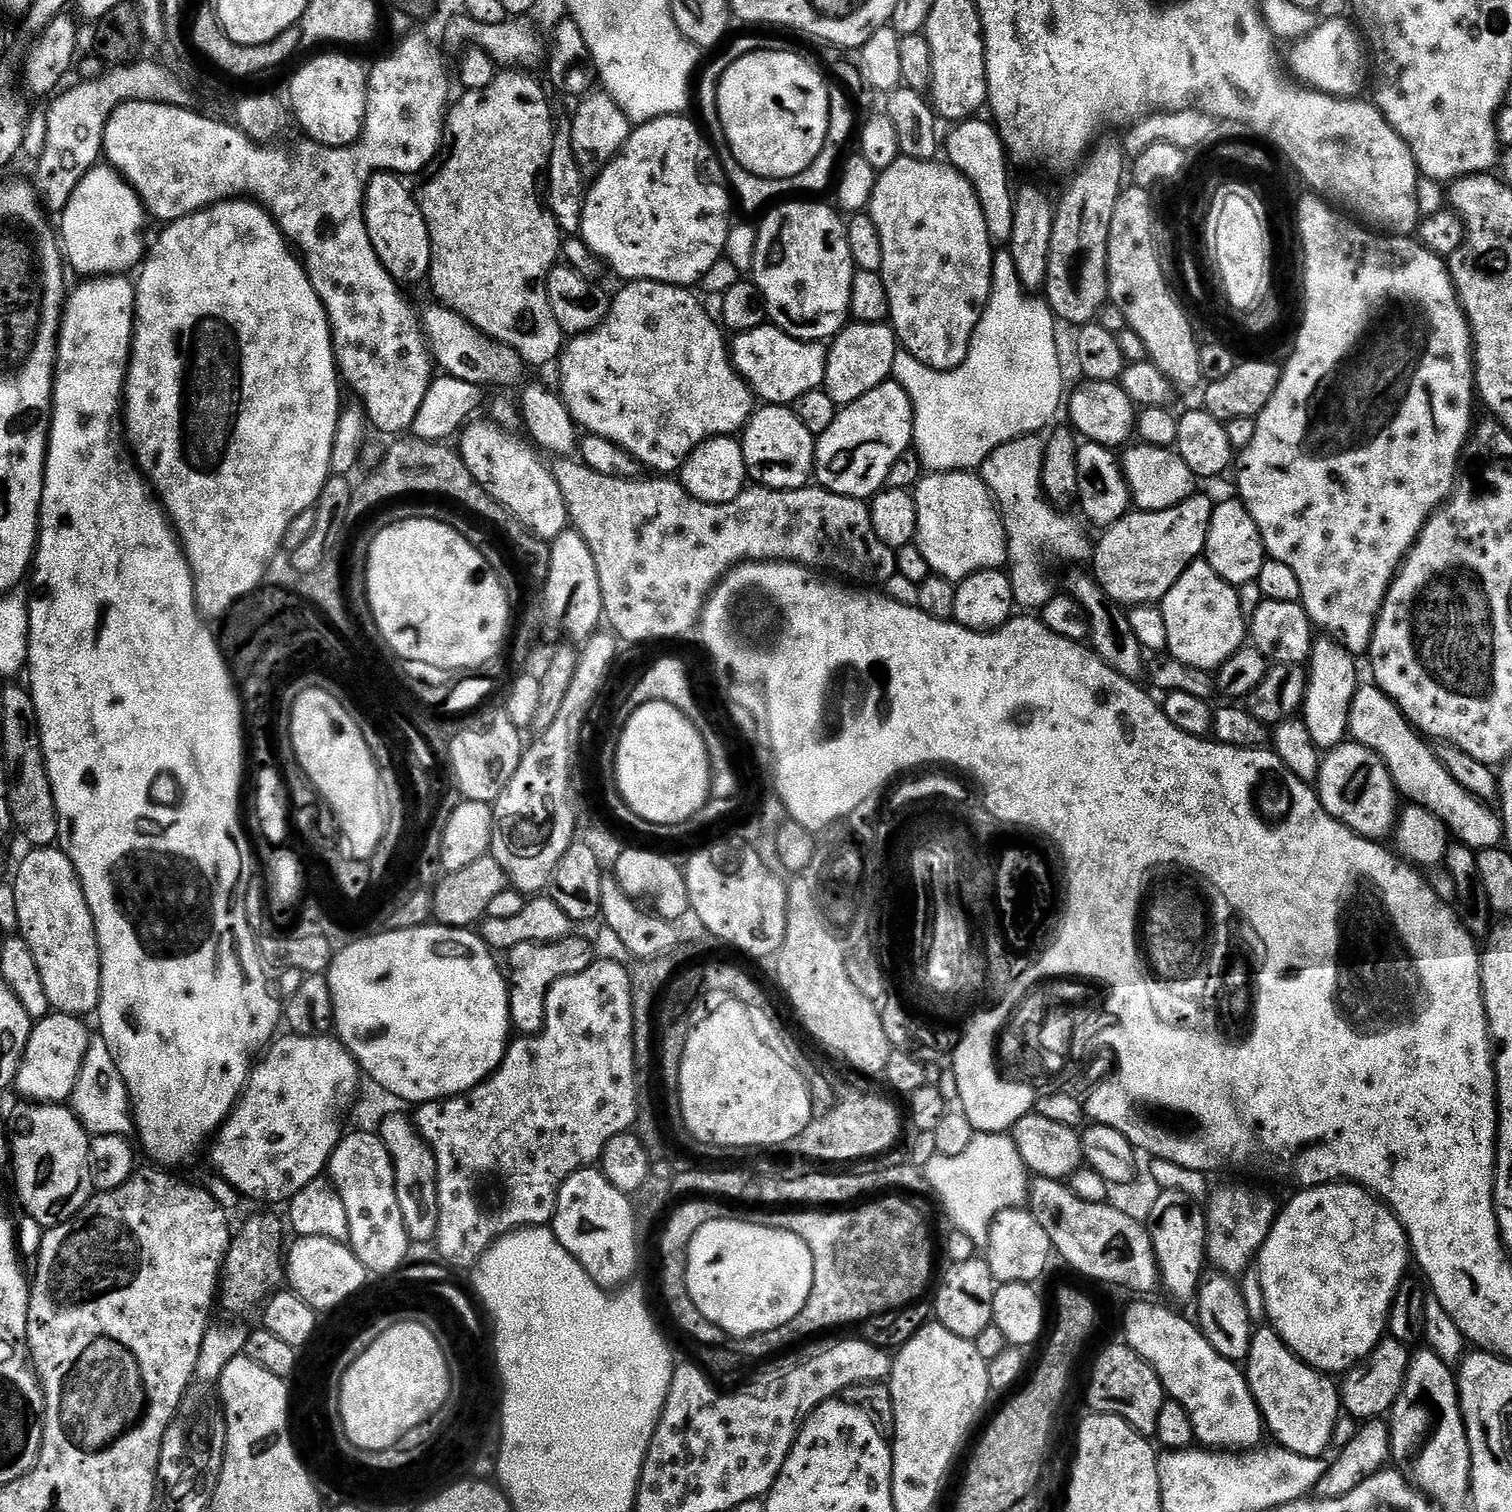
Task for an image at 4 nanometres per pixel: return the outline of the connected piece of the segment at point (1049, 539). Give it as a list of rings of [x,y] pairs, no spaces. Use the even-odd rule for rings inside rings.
[[[1020,436],[994,449],[984,459],[980,477],[987,486],[1004,521],[1004,533],[1008,536],[1008,563],[1006,571],[1012,583],[1012,599],[1024,610],[1040,610],[1054,595],[1052,568],[1055,560],[1068,566],[1080,566],[1091,561],[1093,541],[1080,533],[1075,522],[1060,511],[1044,495],[1042,466],[1045,443],[1037,436]]]

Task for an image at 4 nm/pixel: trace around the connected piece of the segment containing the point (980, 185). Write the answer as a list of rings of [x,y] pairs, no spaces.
[[[969,118],[959,121],[949,136],[942,140],[942,152],[947,163],[959,170],[970,182],[976,192],[978,202],[982,206],[982,214],[986,218],[988,234],[997,245],[1007,245],[1014,230],[1014,188],[1008,185],[1008,168],[1006,150],[1000,141],[1000,135],[987,119]]]

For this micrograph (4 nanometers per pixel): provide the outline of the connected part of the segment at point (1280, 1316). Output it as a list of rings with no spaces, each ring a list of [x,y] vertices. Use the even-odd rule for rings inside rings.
[[[1333,1182],[1331,1184],[1319,1184],[1317,1188],[1305,1188],[1297,1191],[1297,1196],[1288,1205],[1279,1209],[1276,1221],[1272,1224],[1270,1234],[1258,1253],[1258,1273],[1262,1286],[1262,1294],[1265,1295],[1265,1310],[1267,1323],[1274,1331],[1280,1333],[1282,1342],[1298,1358],[1302,1358],[1312,1368],[1325,1374],[1343,1374],[1354,1365],[1359,1364],[1380,1345],[1385,1339],[1388,1326],[1388,1315],[1392,1309],[1392,1303],[1401,1284],[1405,1283],[1408,1272],[1408,1260],[1410,1264],[1410,1245],[1408,1235],[1402,1226],[1402,1222],[1396,1217],[1396,1213],[1380,1199],[1372,1195],[1361,1184],[1351,1182]]]

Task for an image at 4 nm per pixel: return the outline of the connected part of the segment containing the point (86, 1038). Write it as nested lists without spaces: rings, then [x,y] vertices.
[[[52,1012],[33,1025],[14,1081],[15,1091],[18,1090],[24,1096],[23,1099],[33,1103],[65,1103],[71,1099],[77,1076],[81,1072],[81,1064],[92,1039],[84,1023],[86,1022],[81,1017]]]

